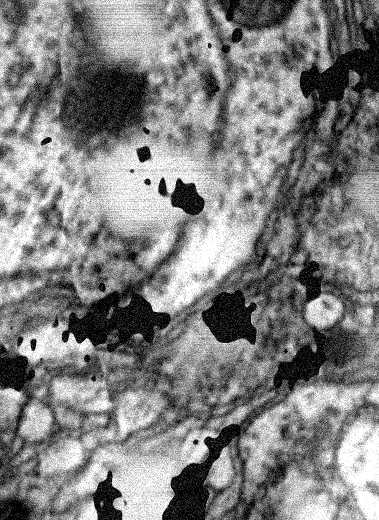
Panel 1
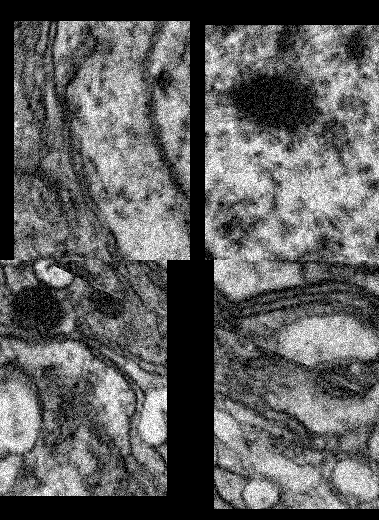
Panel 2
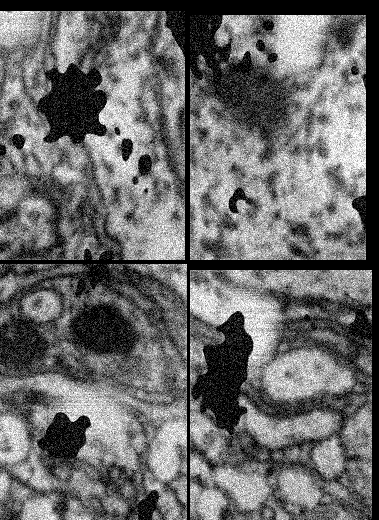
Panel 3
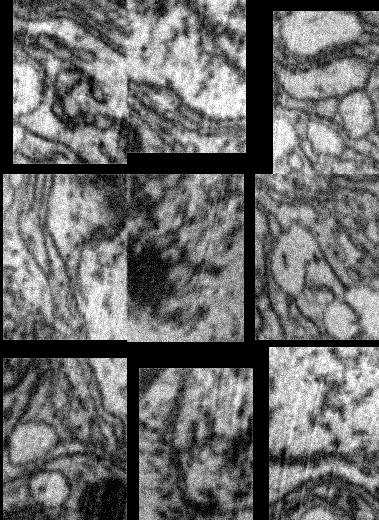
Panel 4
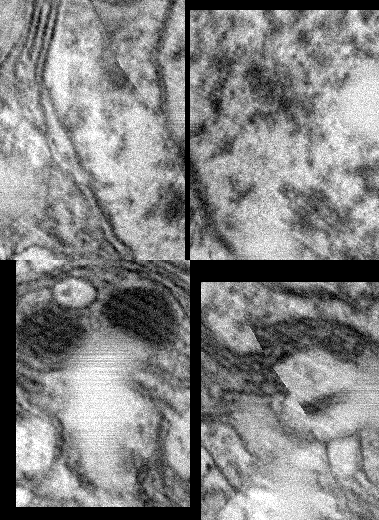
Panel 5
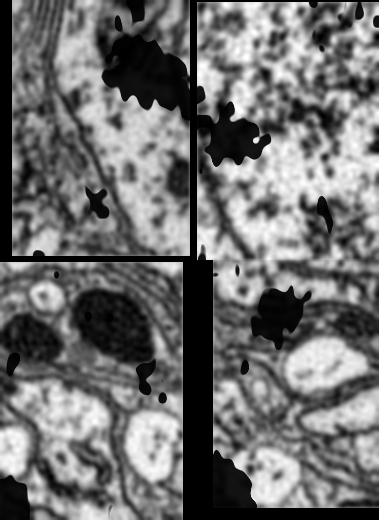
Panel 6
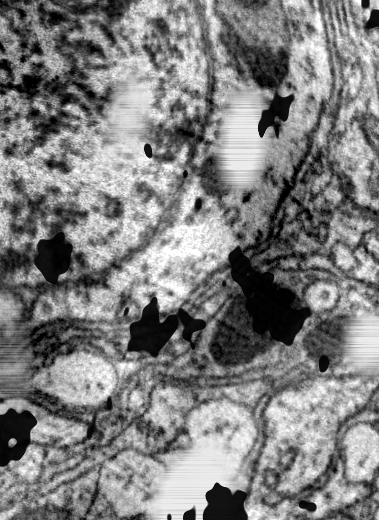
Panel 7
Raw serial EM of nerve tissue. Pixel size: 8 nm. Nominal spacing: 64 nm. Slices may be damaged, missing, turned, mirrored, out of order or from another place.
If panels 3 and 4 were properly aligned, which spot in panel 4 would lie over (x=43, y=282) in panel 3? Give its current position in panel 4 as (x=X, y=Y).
(x=48, y=461)

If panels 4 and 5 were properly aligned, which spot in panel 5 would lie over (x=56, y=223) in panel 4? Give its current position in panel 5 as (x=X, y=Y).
(x=55, y=73)

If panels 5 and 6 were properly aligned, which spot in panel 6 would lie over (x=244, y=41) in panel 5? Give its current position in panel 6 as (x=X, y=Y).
(x=250, y=43)

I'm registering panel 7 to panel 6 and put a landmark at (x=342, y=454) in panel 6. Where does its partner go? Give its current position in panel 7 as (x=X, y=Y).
(x=56, y=460)

